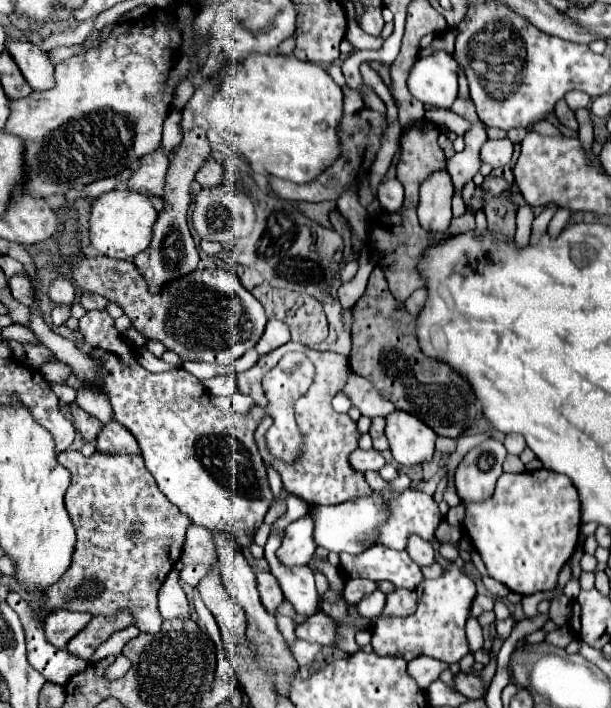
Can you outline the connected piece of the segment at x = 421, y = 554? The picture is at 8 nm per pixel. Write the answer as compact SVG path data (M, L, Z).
M411 535L411 537L409 537L405 551L407 551L409 557L411 557L417 565L421 565L421 567L433 563L435 551L433 551L431 543L425 541L425 539L421 539L421 537L417 537L417 535Z

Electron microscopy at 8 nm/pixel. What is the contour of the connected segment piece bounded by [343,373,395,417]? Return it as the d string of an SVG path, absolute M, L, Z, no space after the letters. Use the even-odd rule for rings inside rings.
M349 373L343 393L351 399L353 407L357 407L365 417L387 417L395 409L391 401L383 401L383 397L373 389L367 379L355 373Z

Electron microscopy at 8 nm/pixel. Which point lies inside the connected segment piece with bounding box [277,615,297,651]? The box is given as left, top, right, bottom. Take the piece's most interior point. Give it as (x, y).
(286, 626)

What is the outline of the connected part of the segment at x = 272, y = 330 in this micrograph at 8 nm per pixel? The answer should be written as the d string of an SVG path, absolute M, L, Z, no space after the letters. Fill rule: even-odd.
M269 319L259 343L255 345L255 349L259 355L265 355L265 353L285 345L287 341L289 341L289 327L279 319Z

